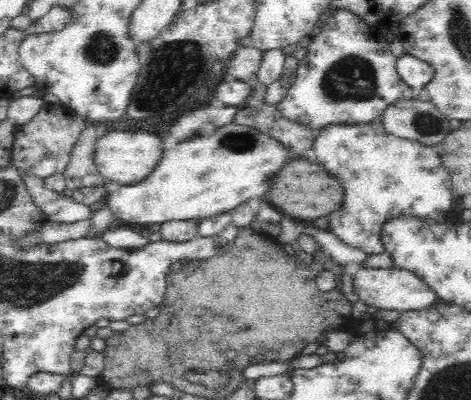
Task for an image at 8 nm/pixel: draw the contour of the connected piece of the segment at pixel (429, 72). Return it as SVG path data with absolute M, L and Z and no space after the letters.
M403 55L397 60L398 74L401 79L413 89L416 99L419 91L435 79L436 69L425 60L420 60L413 55Z

